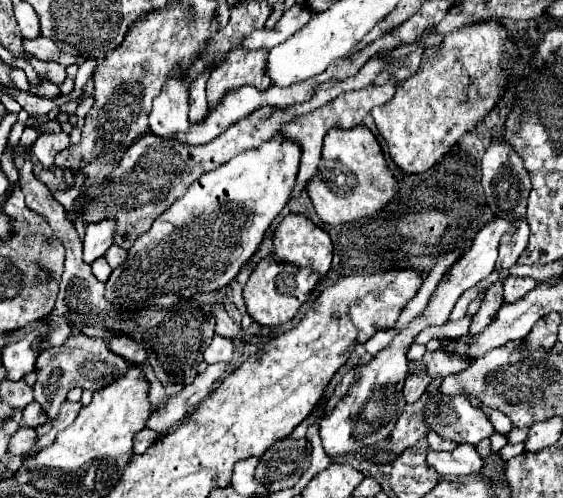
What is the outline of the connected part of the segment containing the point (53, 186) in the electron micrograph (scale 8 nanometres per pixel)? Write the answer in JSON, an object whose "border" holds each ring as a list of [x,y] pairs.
{"border":[[[33,158],[33,164],[35,164],[35,168],[33,168],[33,172],[35,172],[35,176],[49,188],[49,190],[57,190],[57,188],[65,188],[65,182],[63,182],[63,174],[61,174],[61,170],[55,170],[55,172],[49,172],[49,170],[43,170],[43,168],[39,168],[39,162],[35,162],[35,158]]]}

